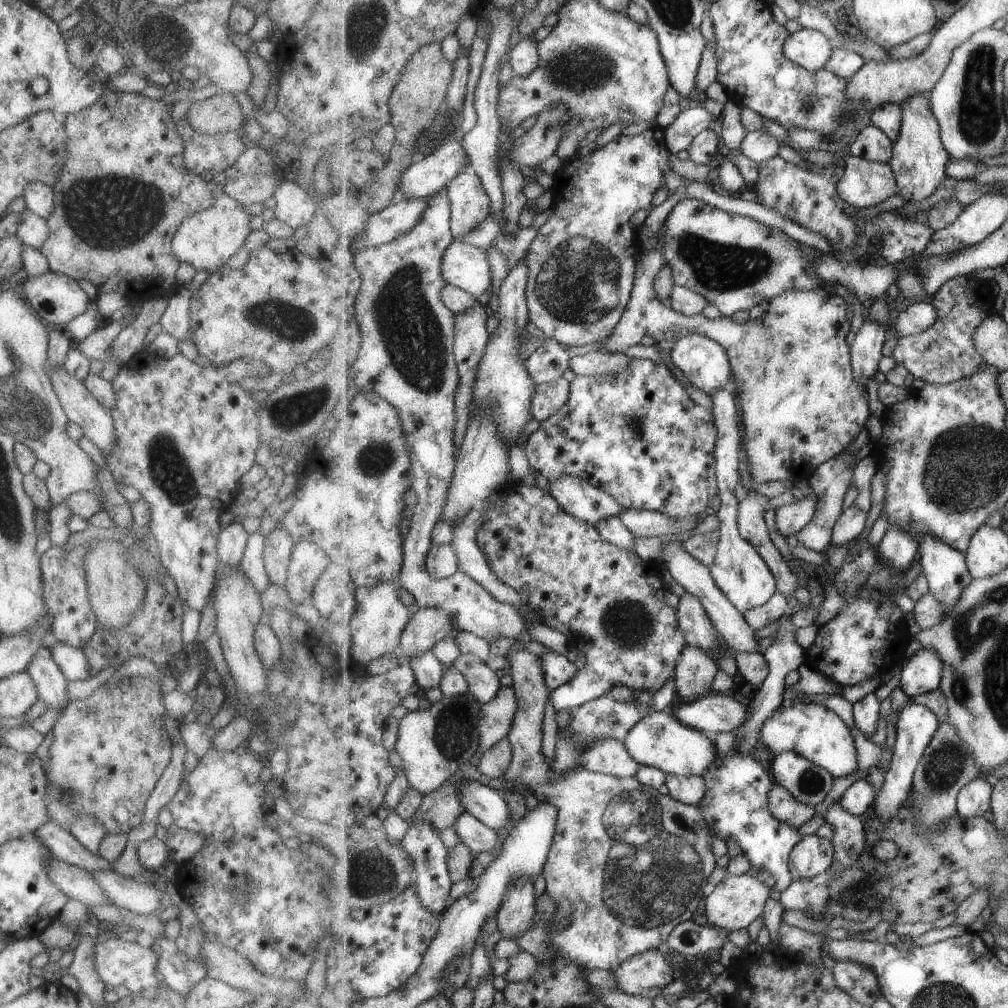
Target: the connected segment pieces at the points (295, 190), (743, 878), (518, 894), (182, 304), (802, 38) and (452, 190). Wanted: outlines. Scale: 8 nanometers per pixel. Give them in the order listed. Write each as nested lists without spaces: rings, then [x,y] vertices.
[[[279,181],[272,194],[275,200],[274,218],[292,226],[293,230],[307,226],[313,220],[317,207],[308,193],[299,185]]]
[[[753,872],[744,875],[730,875],[715,887],[710,888],[704,898],[704,914],[707,921],[726,931],[747,928],[759,916],[763,916],[765,902],[769,900],[772,886],[769,881],[759,881]]]
[[[523,876],[505,894],[505,900],[501,902],[501,908],[497,912],[498,932],[502,938],[510,938],[516,941],[527,930],[531,930],[536,906],[534,882],[531,878]]]
[[[204,270],[196,271],[195,275],[185,287],[180,287],[165,300],[165,310],[158,323],[162,331],[173,336],[176,340],[192,340],[191,326],[189,326],[189,300],[194,290],[205,281],[209,273]]]
[[[802,27],[791,33],[783,44],[785,56],[811,72],[825,69],[833,54],[835,43],[824,33],[809,27]]]
[[[471,169],[452,179],[447,189],[451,198],[452,233],[461,241],[492,214],[493,201],[482,177]]]

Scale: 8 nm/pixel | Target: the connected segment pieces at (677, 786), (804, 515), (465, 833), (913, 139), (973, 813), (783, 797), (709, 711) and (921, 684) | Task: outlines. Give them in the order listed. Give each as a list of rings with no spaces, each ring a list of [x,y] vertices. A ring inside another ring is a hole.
[[[669,773],[666,786],[675,800],[689,806],[699,806],[703,798],[707,796],[707,782],[704,777],[700,776],[681,776]]]
[[[797,493],[796,501],[793,504],[786,504],[777,509],[776,521],[778,532],[785,538],[789,535],[799,534],[814,519],[817,512],[819,496],[803,497]]]
[[[463,812],[456,820],[454,829],[461,843],[466,843],[475,854],[495,852],[499,848],[499,833],[487,826],[470,812]]]
[[[919,92],[900,104],[903,107],[903,126],[897,142],[894,142],[894,155],[889,163],[898,177],[899,195],[919,202],[929,198],[941,186],[952,156],[943,144],[942,130],[931,108],[929,94]]]
[[[977,776],[966,784],[958,794],[958,812],[963,818],[983,816],[992,810],[992,794],[994,781]]]
[[[779,784],[774,785],[770,792],[769,808],[779,822],[789,822],[795,828],[800,828],[815,816],[815,806],[799,802],[787,788]]]
[[[711,692],[699,699],[679,704],[675,708],[669,705],[665,710],[673,714],[681,724],[711,736],[737,730],[745,724],[749,716],[749,705],[719,692]]]
[[[919,648],[910,653],[909,660],[901,670],[903,692],[916,697],[934,691],[941,686],[945,662],[933,648]]]

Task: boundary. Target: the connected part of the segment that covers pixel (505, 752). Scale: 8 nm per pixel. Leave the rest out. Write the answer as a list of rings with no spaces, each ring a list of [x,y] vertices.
[[[505,737],[489,750],[485,750],[475,766],[488,778],[502,779],[511,766],[511,760],[513,760],[513,745],[509,737]]]

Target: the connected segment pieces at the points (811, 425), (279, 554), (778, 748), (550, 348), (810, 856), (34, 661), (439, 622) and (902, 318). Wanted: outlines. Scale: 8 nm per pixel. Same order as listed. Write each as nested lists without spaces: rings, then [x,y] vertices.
[[[661,233],[657,238],[659,242],[655,250],[642,250],[639,255],[630,303],[619,321],[619,326],[615,327],[601,351],[622,353],[630,346],[640,344],[645,335],[652,336],[656,343],[666,346],[687,334],[702,334],[717,340],[727,349],[734,379],[739,384],[739,402],[743,408],[745,424],[745,450],[751,462],[754,482],[785,480],[794,486],[801,480],[808,480],[803,470],[803,456],[815,458],[813,462],[825,462],[841,454],[861,434],[867,418],[871,416],[869,390],[855,380],[851,347],[847,342],[847,336],[851,332],[851,320],[847,318],[848,300],[835,294],[828,286],[823,286],[815,290],[783,292],[770,300],[763,318],[749,319],[745,324],[739,324],[732,317],[724,315],[713,320],[705,314],[689,316],[671,306],[665,306],[655,292],[655,278],[668,264],[663,254],[665,236]]]
[[[279,522],[268,535],[264,536],[262,560],[265,574],[271,584],[285,586],[287,580],[287,565],[293,550],[294,542],[281,528]]]
[[[799,700],[781,704],[762,728],[762,743],[778,755],[780,752],[797,752],[829,770],[834,778],[843,778],[859,770],[859,754],[852,730],[833,712],[820,704]]]
[[[548,339],[532,352],[526,363],[535,382],[543,384],[558,379],[571,368],[571,354],[567,352],[566,345],[555,339]]]
[[[817,834],[806,835],[791,852],[789,875],[791,880],[819,876],[835,860],[835,845],[832,839]]]
[[[37,652],[31,658],[26,671],[37,688],[37,699],[45,702],[45,706],[51,710],[66,707],[68,700],[65,686],[68,681],[49,654]]]
[[[419,608],[407,624],[394,654],[399,658],[400,664],[408,662],[409,658],[425,654],[445,639],[447,634],[455,632],[452,617],[441,608]]]
[[[919,302],[911,304],[908,309],[895,314],[892,325],[899,332],[898,339],[902,336],[915,335],[916,333],[925,332],[931,328],[937,319],[937,308],[930,302]]]

